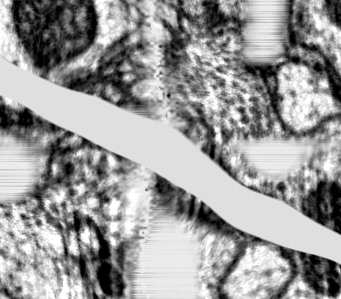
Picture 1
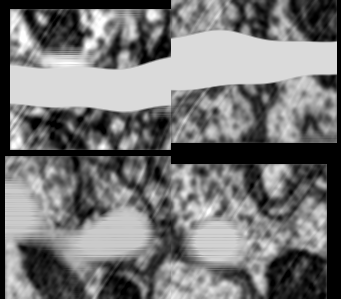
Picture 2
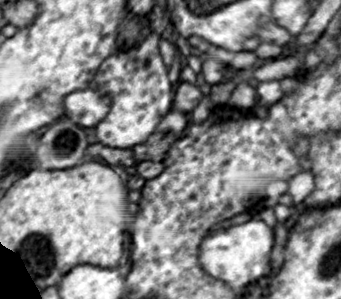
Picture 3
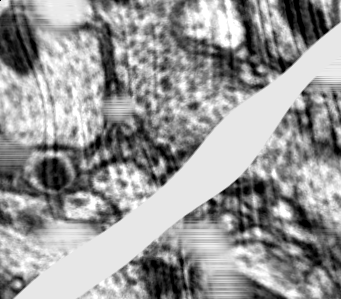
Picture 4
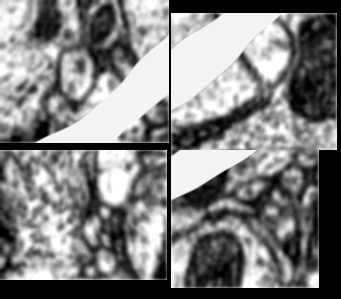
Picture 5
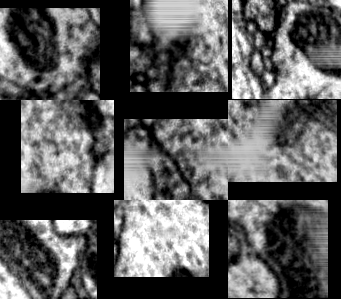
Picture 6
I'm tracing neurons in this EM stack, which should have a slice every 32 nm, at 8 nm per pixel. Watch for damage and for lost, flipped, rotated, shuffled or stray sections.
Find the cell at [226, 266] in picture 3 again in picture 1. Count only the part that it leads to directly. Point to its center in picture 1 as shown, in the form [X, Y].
[305, 95]

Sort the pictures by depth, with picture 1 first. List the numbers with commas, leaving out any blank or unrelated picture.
1, 3, 4, 5, 2, 6

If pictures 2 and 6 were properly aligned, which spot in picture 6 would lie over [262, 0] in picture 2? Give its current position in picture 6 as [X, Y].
[270, 27]

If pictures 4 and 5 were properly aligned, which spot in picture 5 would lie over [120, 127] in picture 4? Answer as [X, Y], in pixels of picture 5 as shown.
[175, 144]

